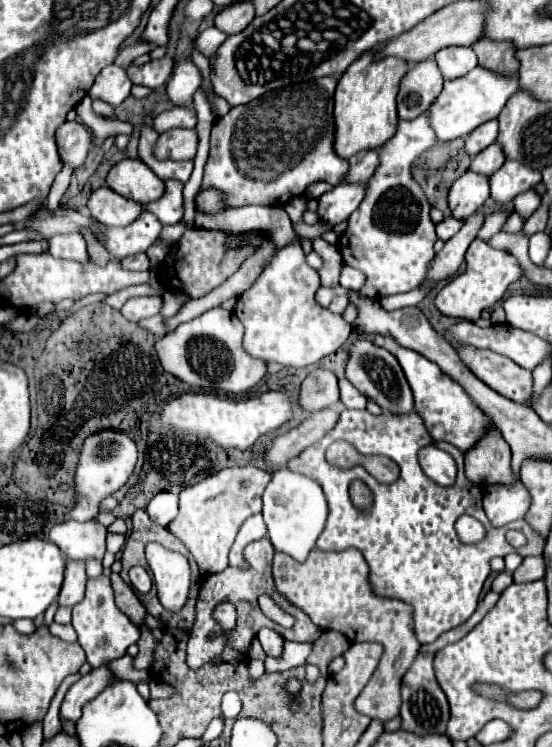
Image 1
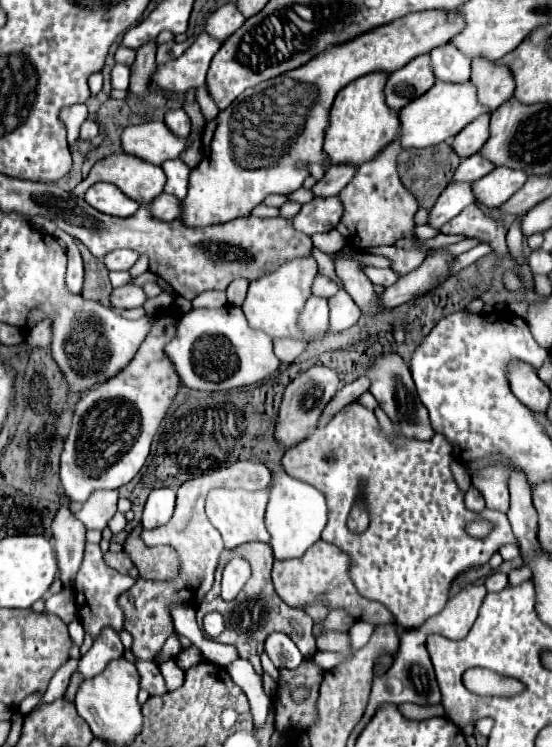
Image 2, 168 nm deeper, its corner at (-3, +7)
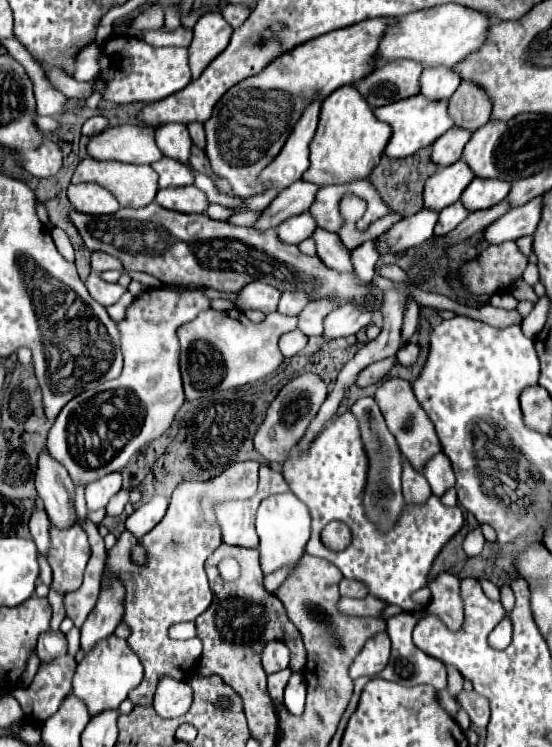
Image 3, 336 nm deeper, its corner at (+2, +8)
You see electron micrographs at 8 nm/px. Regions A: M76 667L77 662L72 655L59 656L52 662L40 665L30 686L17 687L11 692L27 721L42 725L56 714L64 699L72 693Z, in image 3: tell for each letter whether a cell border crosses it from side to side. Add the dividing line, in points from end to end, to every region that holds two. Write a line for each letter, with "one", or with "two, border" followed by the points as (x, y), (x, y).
A: one

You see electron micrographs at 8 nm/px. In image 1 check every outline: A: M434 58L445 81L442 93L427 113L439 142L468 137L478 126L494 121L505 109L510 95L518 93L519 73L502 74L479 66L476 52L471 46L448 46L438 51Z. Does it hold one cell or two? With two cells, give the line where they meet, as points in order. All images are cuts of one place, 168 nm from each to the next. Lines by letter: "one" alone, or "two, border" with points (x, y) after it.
A: two, border (477, 65), (465, 74), (445, 81)

